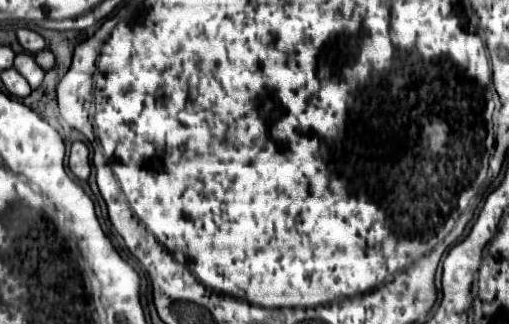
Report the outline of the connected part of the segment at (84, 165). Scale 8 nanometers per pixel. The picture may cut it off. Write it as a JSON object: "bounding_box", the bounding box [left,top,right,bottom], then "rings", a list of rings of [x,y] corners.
{"bounding_box":[68,141,90,181],"rings":[[[74,141],[68,157],[68,167],[70,171],[80,179],[86,181],[90,177],[90,157],[88,157],[88,147],[82,141]]]}

